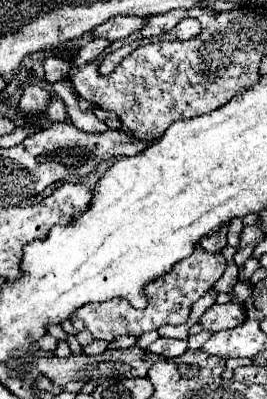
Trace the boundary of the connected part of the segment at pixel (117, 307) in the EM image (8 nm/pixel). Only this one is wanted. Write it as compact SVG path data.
M196 245L194 253L182 261L178 261L172 271L166 275L158 277L156 281L150 281L144 287L144 293L148 297L148 305L144 309L132 307L128 299L116 299L116 301L106 301L106 303L92 303L92 305L82 305L72 313L72 319L84 321L84 327L96 337L104 341L112 341L118 335L134 335L140 337L146 331L156 331L162 325L182 325L186 323L192 305L222 277L226 267L226 259L222 253L210 253L204 251L200 245Z

